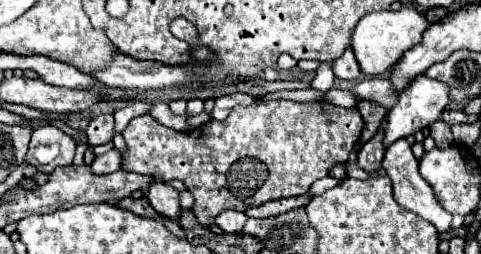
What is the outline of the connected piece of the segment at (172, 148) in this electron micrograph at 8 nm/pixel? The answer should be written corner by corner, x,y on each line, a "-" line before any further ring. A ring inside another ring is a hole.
268,101
262,105
250,107
234,107
232,113
224,121
208,121
190,131
172,131
160,125
150,115
134,117
130,125
124,129
126,153
122,153
122,167
134,173
156,175
164,181
180,179
186,191
194,197
194,215
202,227
212,227
214,219
226,211
246,211
250,207
258,207
266,201
282,199
282,197
298,197
304,195
316,179
322,179
330,173
334,165
344,165
356,141
360,139
364,121
358,109
336,107
326,101
314,103
296,103
296,101

